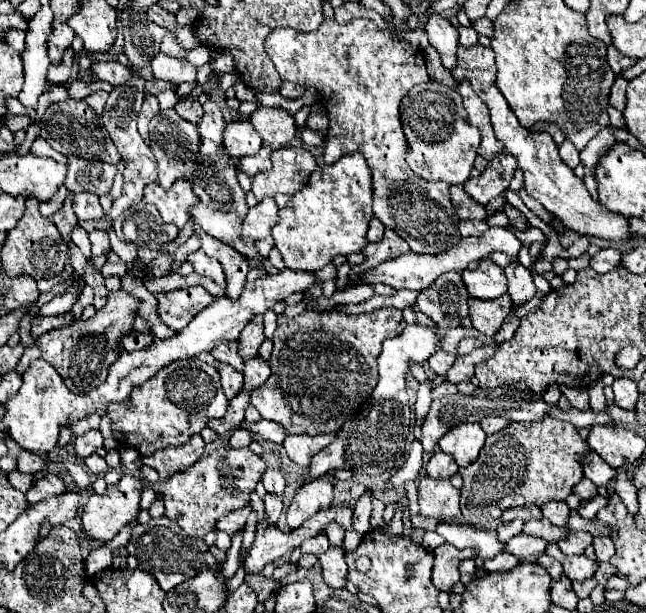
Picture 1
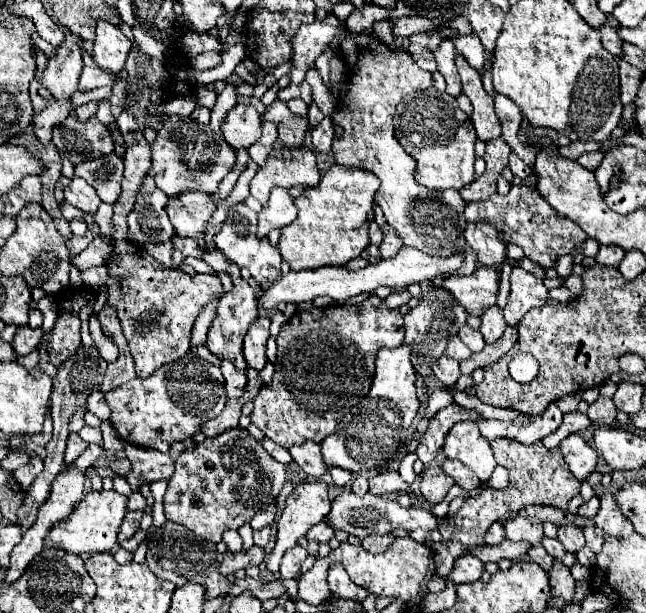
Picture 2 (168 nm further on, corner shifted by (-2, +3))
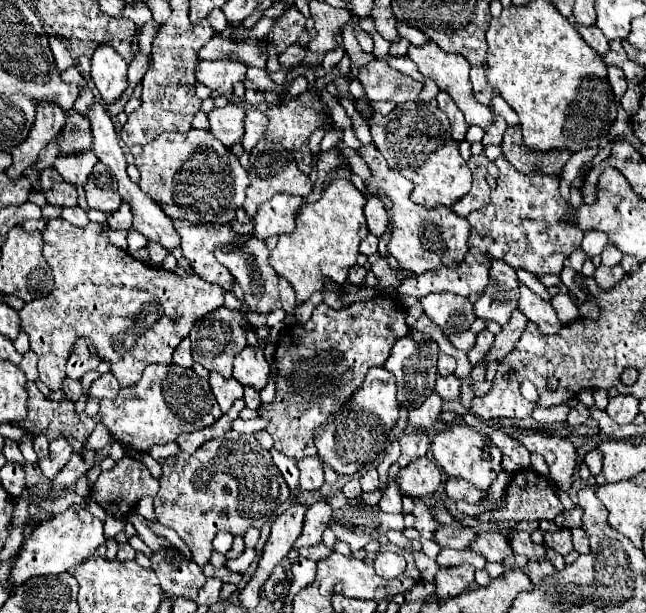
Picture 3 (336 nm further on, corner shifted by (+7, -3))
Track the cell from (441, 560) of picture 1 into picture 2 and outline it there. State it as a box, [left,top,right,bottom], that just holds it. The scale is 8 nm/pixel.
[432,440,581,578]

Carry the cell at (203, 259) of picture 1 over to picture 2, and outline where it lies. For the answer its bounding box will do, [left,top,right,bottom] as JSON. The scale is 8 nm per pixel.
[171,236,205,258]

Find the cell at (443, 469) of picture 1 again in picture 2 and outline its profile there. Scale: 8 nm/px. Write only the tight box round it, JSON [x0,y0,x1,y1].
[443,460,481,492]

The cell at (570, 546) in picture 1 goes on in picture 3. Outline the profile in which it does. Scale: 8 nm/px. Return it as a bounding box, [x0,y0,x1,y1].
[544,528,572,556]

